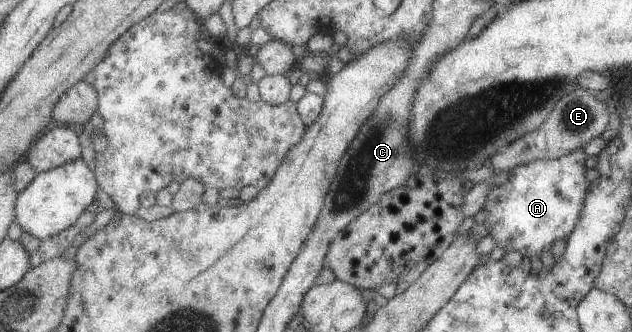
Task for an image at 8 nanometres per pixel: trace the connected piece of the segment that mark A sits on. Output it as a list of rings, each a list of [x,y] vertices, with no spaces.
[[[579,149],[556,159],[531,161],[509,170],[509,178],[504,184],[493,184],[481,209],[487,212],[483,224],[490,229],[488,235],[493,238],[496,246],[508,251],[517,250],[523,257],[530,258],[534,254],[539,255],[542,250],[549,249],[555,240],[561,238],[565,241],[576,225],[585,193],[590,185],[583,177],[586,170],[583,165],[585,159],[586,154]]]

